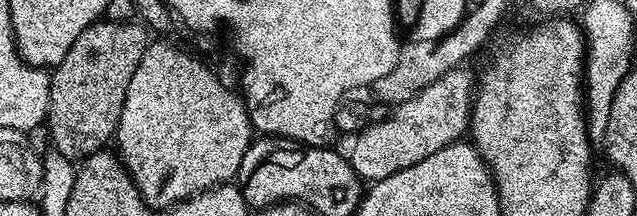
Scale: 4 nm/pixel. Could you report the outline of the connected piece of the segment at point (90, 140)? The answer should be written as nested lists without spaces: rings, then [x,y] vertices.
[[[99,20],[76,36],[76,44],[68,48],[68,56],[49,75],[48,127],[49,145],[53,149],[70,159],[85,160],[115,137],[128,84],[132,84],[136,64],[140,64],[148,45],[146,34],[147,27],[138,20]]]

